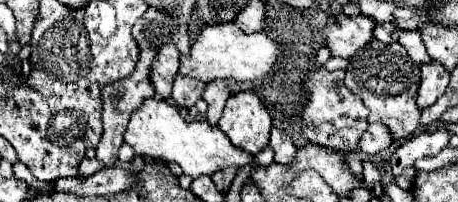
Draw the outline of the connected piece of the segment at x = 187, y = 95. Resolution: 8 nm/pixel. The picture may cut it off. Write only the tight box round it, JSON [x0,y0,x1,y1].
[173,76,205,108]

